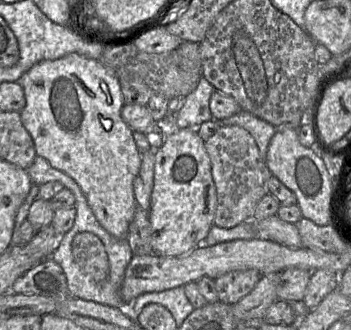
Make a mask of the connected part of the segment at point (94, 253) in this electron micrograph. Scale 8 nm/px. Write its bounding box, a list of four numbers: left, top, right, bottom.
[72,232,110,282]

